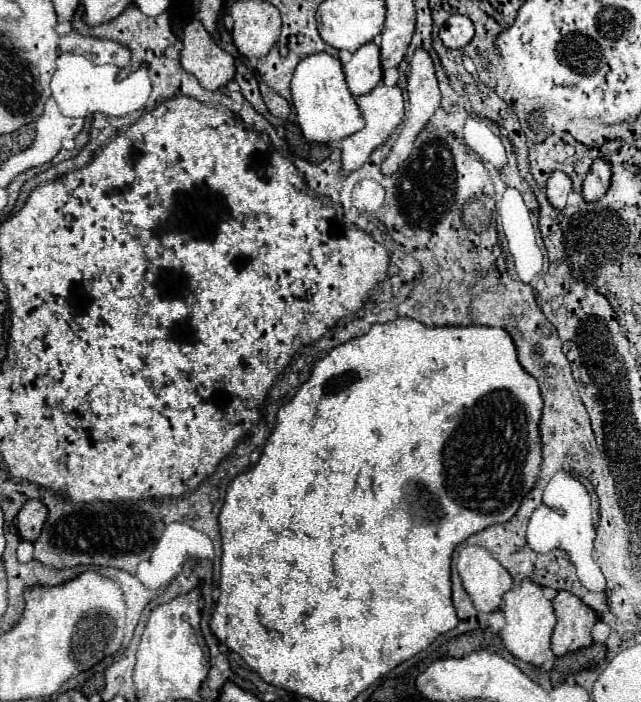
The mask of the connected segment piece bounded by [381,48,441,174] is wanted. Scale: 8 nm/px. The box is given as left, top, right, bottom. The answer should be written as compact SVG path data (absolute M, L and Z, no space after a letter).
M417 50L409 62L411 70L407 76L407 96L409 96L409 112L407 112L407 120L403 124L403 128L399 130L399 136L391 148L391 154L387 156L387 160L381 164L381 172L383 174L393 174L397 172L397 168L407 160L407 156L413 150L413 142L417 138L417 134L423 130L423 126L429 122L429 118L435 114L435 110L439 108L441 102L441 94L439 94L439 86L437 86L437 78L435 78L435 68L433 68L433 60L429 58L429 54L425 50Z

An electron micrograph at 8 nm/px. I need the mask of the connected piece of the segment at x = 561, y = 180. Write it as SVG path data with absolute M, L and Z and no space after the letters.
M553 172L547 180L547 200L555 210L563 210L567 196L571 192L571 180L563 172Z

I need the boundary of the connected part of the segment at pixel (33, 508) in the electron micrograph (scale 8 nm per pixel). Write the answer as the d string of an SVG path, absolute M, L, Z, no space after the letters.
M29 500L17 514L17 530L21 540L35 542L47 520L47 508L39 500Z

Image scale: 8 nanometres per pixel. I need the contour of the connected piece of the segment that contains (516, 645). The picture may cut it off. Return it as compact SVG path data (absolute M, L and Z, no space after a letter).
M525 578L519 586L515 586L513 590L509 590L503 596L501 610L505 614L505 628L501 632L501 640L503 640L503 646L511 652L511 656L517 660L529 662L537 668L543 668L547 672L552 670L556 660L556 656L553 656L553 652L551 652L555 610L553 610L553 604L543 596L541 586L537 586Z

